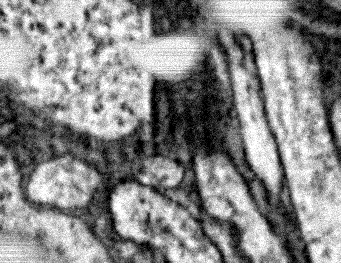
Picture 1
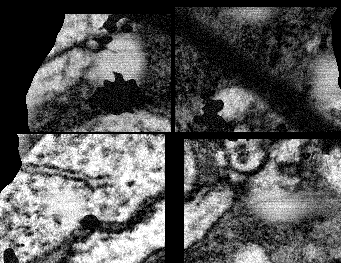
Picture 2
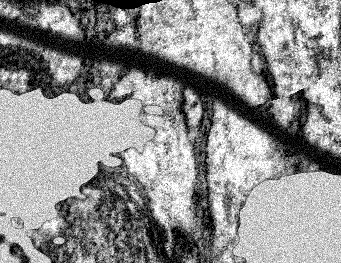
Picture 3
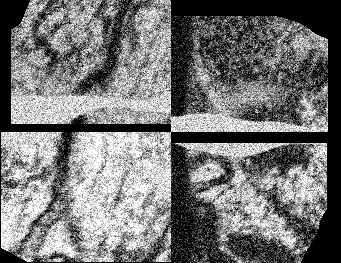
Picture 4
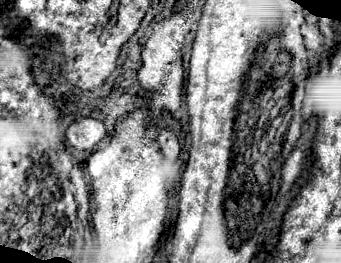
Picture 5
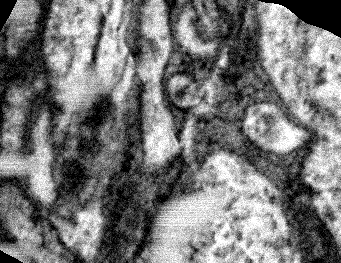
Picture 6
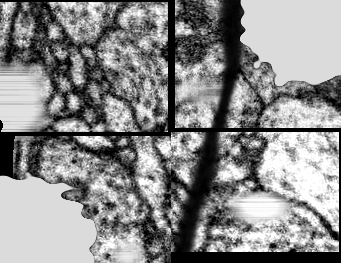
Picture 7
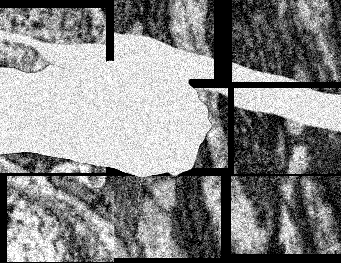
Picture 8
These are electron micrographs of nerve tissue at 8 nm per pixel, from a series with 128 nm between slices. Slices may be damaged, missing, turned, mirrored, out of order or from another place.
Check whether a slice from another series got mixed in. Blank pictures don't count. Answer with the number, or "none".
7

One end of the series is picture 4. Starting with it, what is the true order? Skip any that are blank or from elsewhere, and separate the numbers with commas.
4, 3, 5, 8, 6, 1, 2

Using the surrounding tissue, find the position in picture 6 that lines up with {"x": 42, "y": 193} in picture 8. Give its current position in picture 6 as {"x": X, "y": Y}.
{"x": 306, "y": 135}

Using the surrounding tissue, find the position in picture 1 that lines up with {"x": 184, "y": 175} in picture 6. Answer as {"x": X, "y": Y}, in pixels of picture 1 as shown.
{"x": 149, "y": 107}

